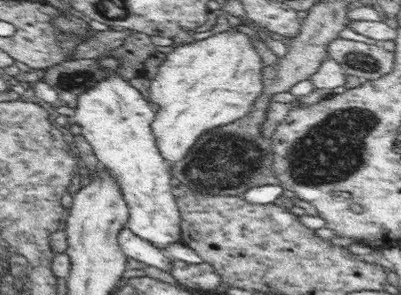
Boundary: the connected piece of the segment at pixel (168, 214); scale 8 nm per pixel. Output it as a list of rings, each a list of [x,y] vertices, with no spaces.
[[[114,55],[97,58],[97,64],[105,68],[107,77],[78,95],[75,115],[68,122],[82,129],[82,136],[94,150],[99,166],[116,179],[129,209],[125,226],[164,250],[170,243],[181,242],[181,215],[170,185],[173,176],[169,172],[170,164],[160,155],[152,133],[155,112],[148,99],[118,73],[118,66],[122,66],[120,62],[122,59]]]

